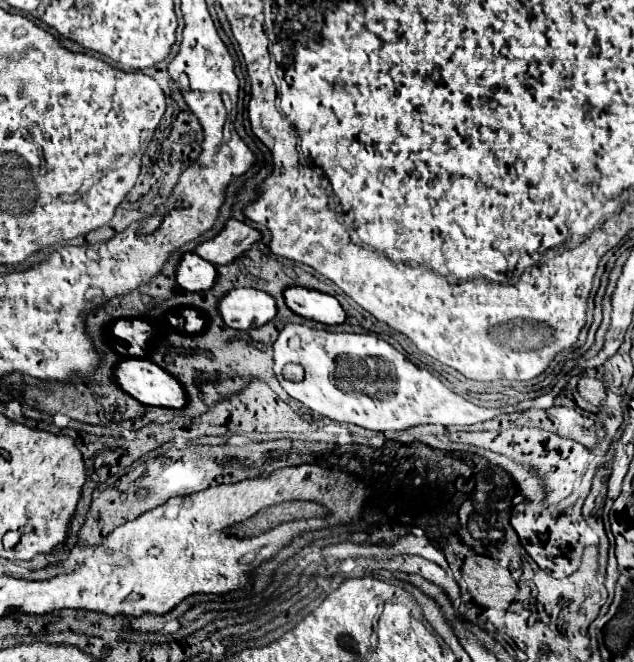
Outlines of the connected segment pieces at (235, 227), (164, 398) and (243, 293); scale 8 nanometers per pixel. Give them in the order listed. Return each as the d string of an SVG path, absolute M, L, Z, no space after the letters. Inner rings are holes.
M229 220L219 236L203 242L197 246L195 254L209 260L215 266L229 264L235 258L239 258L243 252L251 250L255 242L261 240L261 232L247 226L239 220Z
M127 358L115 368L117 384L135 400L149 406L185 408L187 392L183 384L149 358Z
M235 288L219 304L223 322L229 328L251 330L271 322L277 314L275 298L257 288Z

